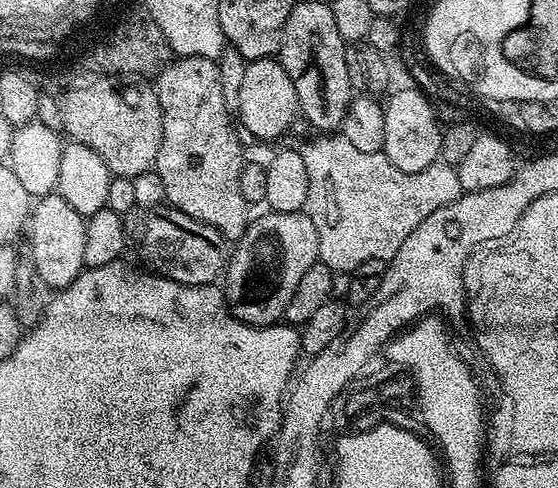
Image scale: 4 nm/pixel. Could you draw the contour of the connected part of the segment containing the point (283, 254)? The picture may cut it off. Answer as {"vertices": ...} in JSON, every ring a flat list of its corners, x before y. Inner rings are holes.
{"vertices":[[266,211,263,217,258,217,247,224,244,235,237,238,235,247,228,257,228,264,224,270,224,297,235,317,245,321,248,325,263,326,274,323,283,316,286,304,290,302,292,291,300,281,304,271,319,260,318,236,316,227,305,211,296,213,276,213]]}

